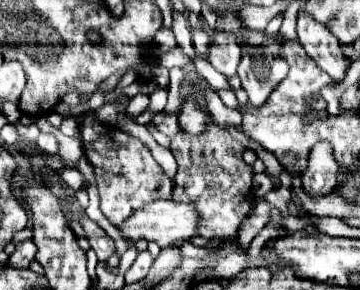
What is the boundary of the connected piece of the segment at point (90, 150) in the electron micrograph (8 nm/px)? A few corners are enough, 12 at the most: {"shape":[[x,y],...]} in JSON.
{"shape":[[93,115],[83,119],[101,211],[113,225],[173,181],[149,151],[115,147]]}

